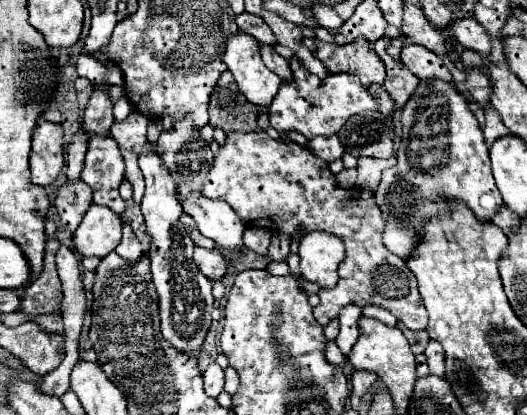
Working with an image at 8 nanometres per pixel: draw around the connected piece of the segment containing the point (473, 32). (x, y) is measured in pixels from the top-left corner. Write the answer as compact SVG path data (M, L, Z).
M456 18L454 22L450 22L450 32L456 38L456 42L462 44L464 48L472 48L476 52L490 50L488 36L486 36L484 28L480 28L474 18Z

